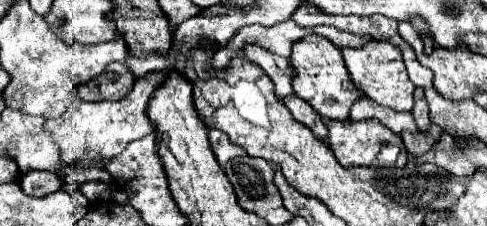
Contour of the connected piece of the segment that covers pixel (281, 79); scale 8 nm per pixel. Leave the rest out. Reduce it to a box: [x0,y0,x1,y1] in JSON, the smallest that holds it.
[245,45,293,101]

